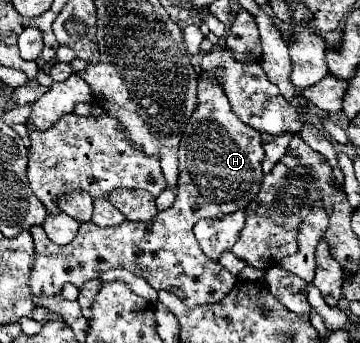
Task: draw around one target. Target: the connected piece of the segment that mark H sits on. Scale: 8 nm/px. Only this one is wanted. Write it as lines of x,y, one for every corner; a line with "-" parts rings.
201,72
197,78
197,100
199,106
191,114
179,146
179,180
177,180
175,202
167,210
157,212
157,216
149,222
125,220
123,224
113,228
97,228
93,222
83,222
75,240
65,246
53,244
41,226
31,226
29,232
35,244
35,260
29,274
29,288
33,294
61,294
61,286
67,282
81,286
87,280
99,278
103,270
119,268
119,266
127,268
137,276
143,276
155,290
173,292
189,308
219,302
225,298
225,294
231,292
231,288
235,286
235,276
223,270
219,262
211,262
203,254
199,242
193,236
193,226
201,218
223,218
223,214
231,214
231,210
247,208
247,204
251,202
251,198
255,198
263,182
263,172
261,172
263,144
261,144
261,134
257,130
251,130
251,126
235,118
235,112
229,106
223,86
211,80
207,72

